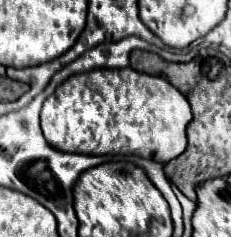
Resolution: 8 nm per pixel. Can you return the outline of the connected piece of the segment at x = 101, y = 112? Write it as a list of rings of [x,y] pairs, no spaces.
[[[95,69],[63,81],[41,109],[47,143],[59,151],[83,155],[139,155],[169,163],[187,147],[191,105],[167,79],[125,69]]]

